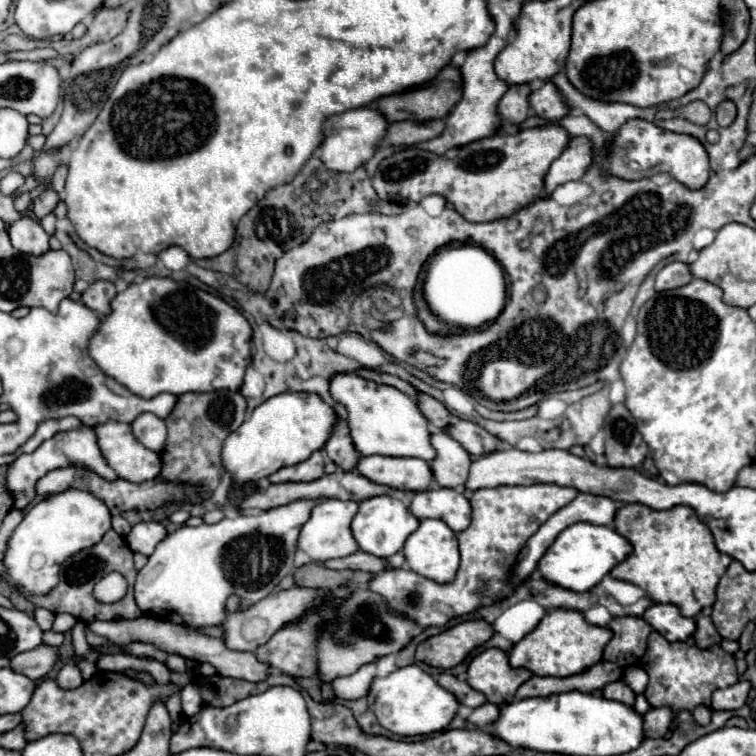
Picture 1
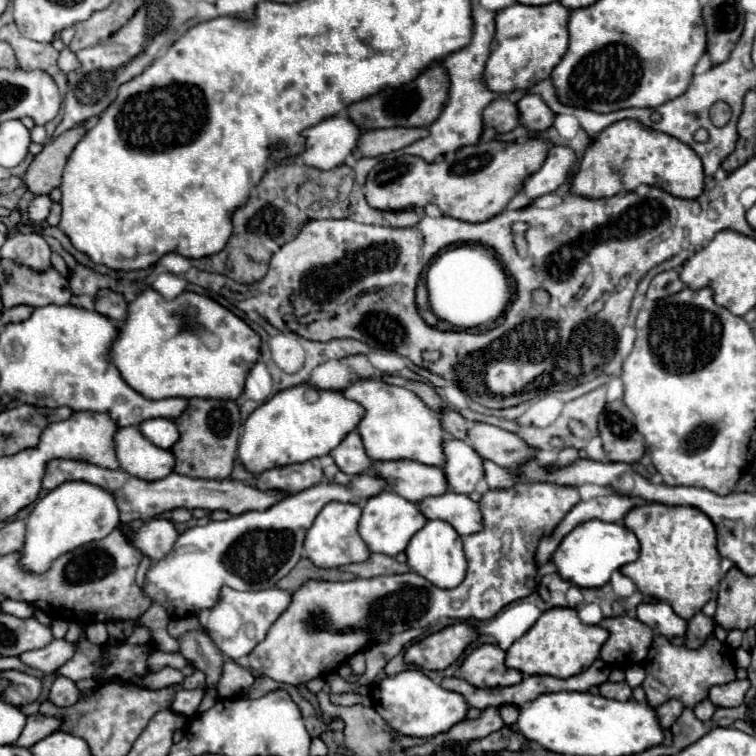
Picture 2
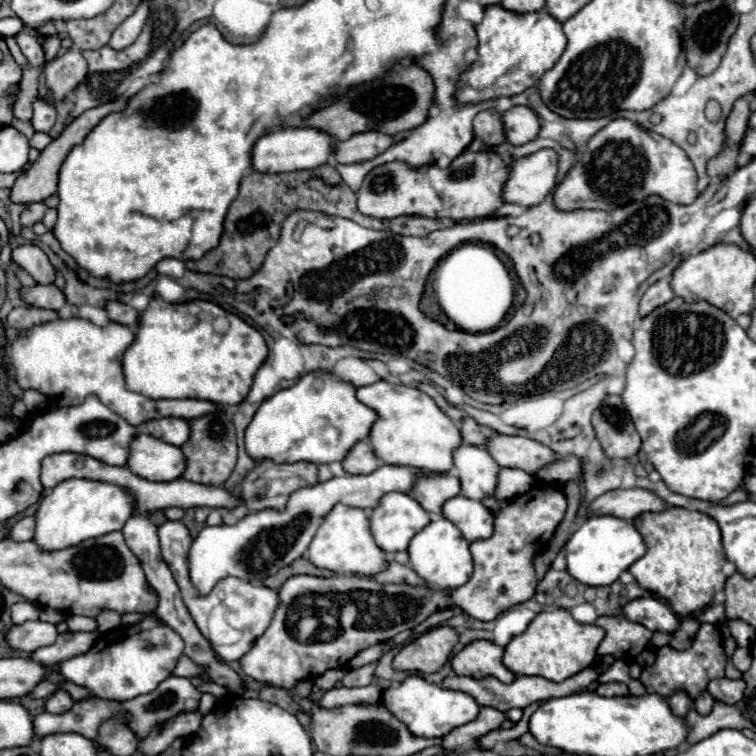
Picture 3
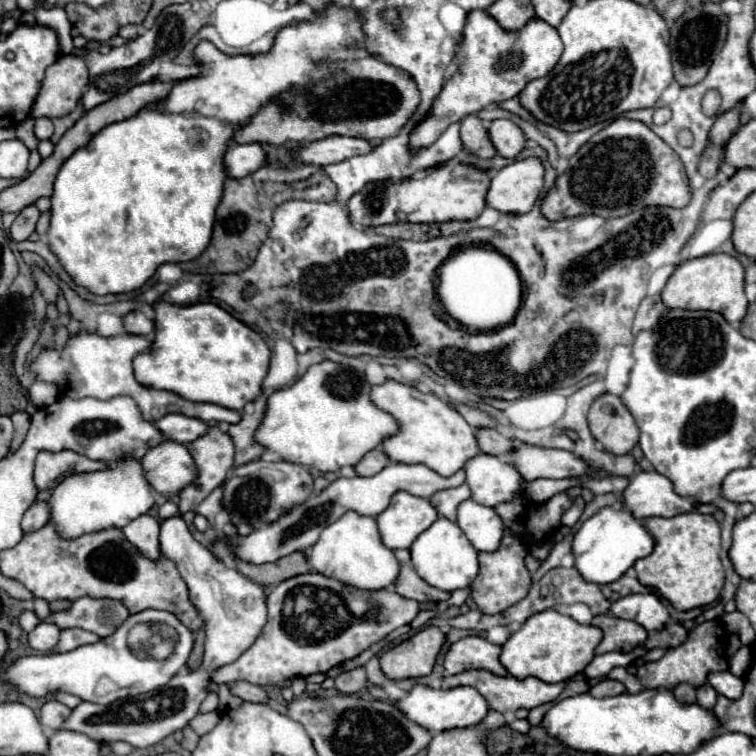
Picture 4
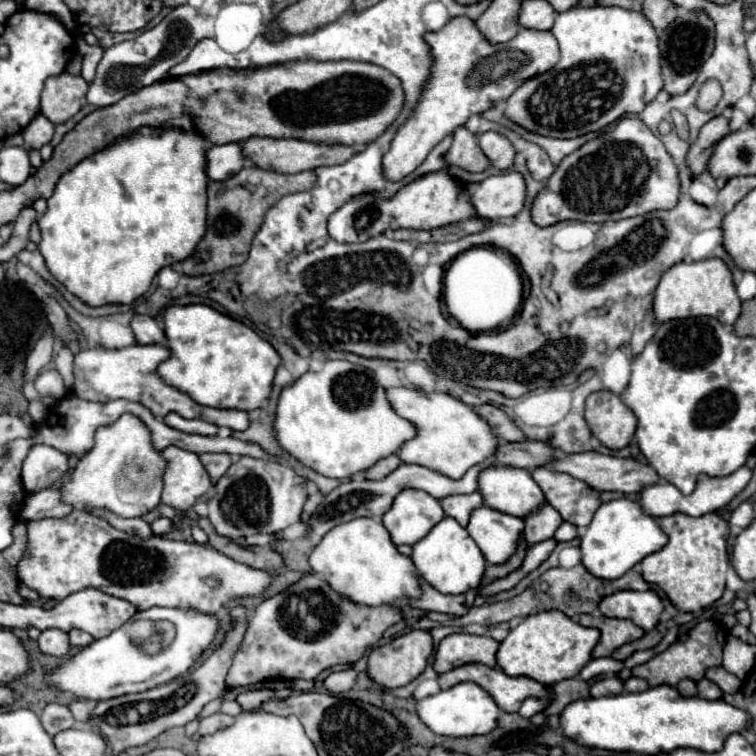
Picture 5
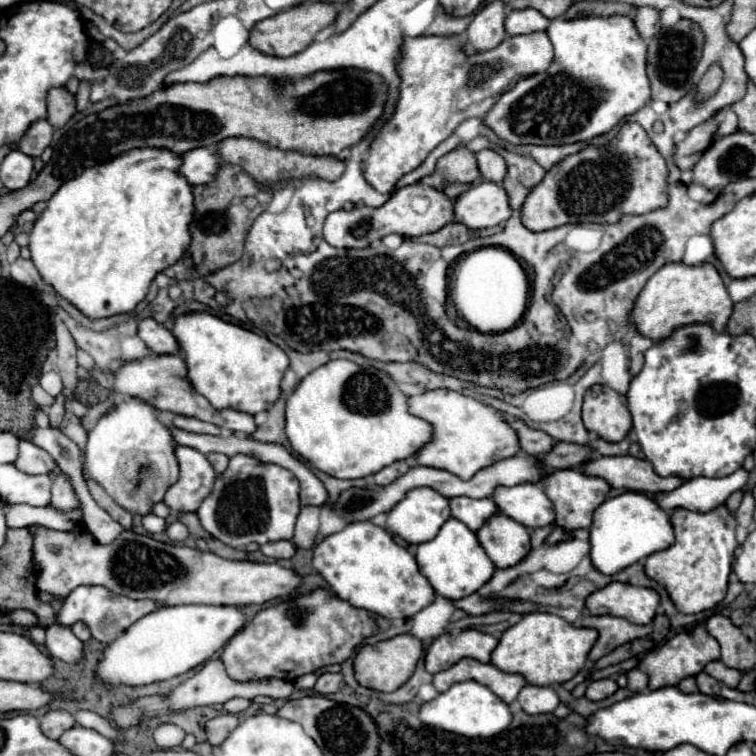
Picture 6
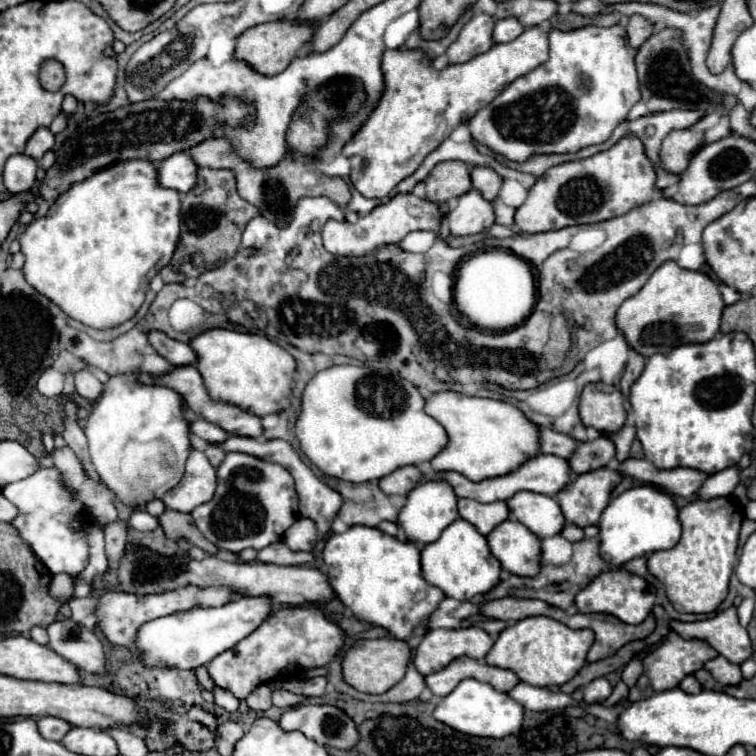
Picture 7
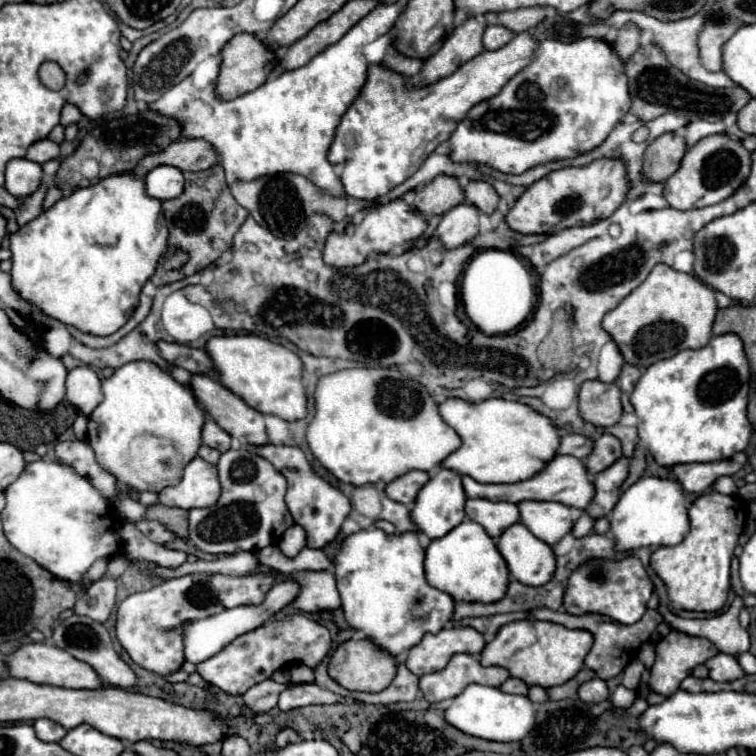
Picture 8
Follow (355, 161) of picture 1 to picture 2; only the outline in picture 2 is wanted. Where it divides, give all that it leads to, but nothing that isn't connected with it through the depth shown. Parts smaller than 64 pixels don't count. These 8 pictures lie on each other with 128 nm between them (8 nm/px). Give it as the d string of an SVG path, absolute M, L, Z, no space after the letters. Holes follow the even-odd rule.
M346 116L326 118L304 132L306 150L300 154L300 160L320 170L338 168L356 150L360 134L362 130L356 122Z

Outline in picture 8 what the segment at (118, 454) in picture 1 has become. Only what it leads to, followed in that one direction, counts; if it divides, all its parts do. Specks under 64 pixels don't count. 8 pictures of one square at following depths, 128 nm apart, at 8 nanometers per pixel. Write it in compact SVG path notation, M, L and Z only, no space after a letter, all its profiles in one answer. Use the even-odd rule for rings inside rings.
M196 456L184 468L182 480L176 486L164 488L158 496L160 496L160 504L184 508L184 510L214 506L220 496L216 466Z

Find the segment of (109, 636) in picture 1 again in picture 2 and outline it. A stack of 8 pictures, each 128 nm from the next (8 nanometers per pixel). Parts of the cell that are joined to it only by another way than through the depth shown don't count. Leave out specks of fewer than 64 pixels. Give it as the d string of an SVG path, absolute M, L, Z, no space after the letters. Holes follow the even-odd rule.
M92 622L92 624L88 624L86 626L86 636L88 636L88 640L92 642L92 644L104 644L104 640L106 640L106 636L108 636L108 632L106 632L106 624L104 622ZM226 660L220 682L218 682L218 696L220 698L232 698L242 688L248 688L252 684L254 684L254 676L250 670L242 668L234 660Z

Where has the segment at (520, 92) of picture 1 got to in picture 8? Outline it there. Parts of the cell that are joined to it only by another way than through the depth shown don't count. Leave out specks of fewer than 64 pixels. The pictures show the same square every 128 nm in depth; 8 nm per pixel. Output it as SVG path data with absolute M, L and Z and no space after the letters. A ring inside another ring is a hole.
M440 174L436 176L432 182L428 182L422 190L418 190L412 206L418 208L424 216L432 216L432 214L444 214L450 208L462 204L464 198L464 190L460 188L460 180Z

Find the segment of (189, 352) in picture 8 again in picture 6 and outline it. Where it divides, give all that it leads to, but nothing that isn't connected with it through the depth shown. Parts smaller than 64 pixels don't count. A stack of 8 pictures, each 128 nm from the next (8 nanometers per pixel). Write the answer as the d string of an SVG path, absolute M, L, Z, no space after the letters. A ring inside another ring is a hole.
M144 318L138 322L138 336L154 354L174 354L178 352L178 342L170 330L158 324L154 318Z

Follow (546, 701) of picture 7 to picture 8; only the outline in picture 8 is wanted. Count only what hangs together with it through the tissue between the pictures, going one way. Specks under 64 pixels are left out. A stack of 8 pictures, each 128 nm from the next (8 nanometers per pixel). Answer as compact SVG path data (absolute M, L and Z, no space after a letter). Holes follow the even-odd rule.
M508 678L502 686L500 686L502 692L508 692L508 694L520 694L520 696L528 696L528 690L530 686L518 678ZM619 685L613 692L610 698L612 706L616 708L628 708L637 698L636 691L629 690L623 685Z

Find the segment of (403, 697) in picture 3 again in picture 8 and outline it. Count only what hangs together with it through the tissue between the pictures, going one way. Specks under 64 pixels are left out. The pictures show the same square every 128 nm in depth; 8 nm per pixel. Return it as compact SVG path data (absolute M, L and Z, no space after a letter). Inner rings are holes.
M468 684L456 698L452 698L452 704L444 710L446 722L456 726L458 730L464 730L466 734L484 740L496 740L496 742L522 740L534 726L534 714L536 708L530 702L530 698L506 694L500 688L482 686L482 684Z

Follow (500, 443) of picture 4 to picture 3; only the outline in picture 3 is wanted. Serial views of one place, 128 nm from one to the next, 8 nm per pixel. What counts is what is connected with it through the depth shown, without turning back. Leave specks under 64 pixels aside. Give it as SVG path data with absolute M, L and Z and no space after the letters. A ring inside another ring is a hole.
M466 416L460 424L460 434L462 434L462 440L466 444L472 444L472 446L484 446L488 436L486 436L486 430L480 428L480 424L476 424L476 420L472 420L470 416Z

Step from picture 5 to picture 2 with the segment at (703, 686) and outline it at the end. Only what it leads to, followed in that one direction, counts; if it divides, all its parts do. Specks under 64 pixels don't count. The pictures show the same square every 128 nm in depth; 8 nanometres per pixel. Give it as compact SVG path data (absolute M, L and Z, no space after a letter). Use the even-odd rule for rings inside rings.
M702 700L700 704L696 704L694 706L694 714L702 720L702 722L706 722L706 720L710 720L712 718L712 714L714 714L714 704L710 702L710 700Z

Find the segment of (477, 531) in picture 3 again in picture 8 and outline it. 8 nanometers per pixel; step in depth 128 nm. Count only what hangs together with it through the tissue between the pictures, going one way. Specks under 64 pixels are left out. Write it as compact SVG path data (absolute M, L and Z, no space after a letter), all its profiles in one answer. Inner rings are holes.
M522 522L508 526L496 540L510 576L528 586L546 584L556 570L556 556L546 542L540 542Z

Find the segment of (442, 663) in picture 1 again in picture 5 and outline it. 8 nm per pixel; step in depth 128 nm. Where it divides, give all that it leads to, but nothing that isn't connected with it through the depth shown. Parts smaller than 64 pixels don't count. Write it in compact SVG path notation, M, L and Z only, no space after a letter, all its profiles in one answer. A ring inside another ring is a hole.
M412 630L412 632L404 634L404 636L394 638L390 644L372 650L370 656L368 656L368 674L370 674L370 678L374 682L378 682L380 686L390 688L390 690L406 686L408 682L412 682L414 678L418 678L424 672L432 650L434 650L434 642L432 642L430 632Z

